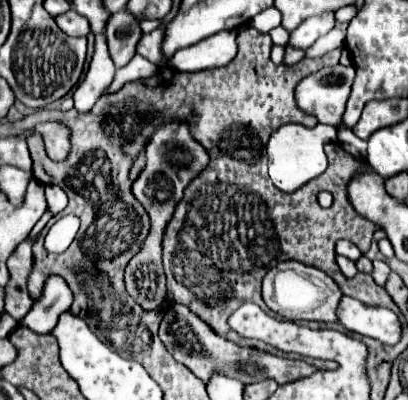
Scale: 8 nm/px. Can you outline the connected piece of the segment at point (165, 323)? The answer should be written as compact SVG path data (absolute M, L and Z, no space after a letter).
M172 304L166 308L162 316L162 324L160 324L160 340L168 348L168 352L174 356L174 360L190 368L190 372L196 378L200 378L204 384L208 384L214 374L236 378L242 384L260 382L264 378L274 378L278 384L286 384L286 382L294 382L302 376L310 376L316 372L316 368L306 364L304 360L286 360L286 358L278 358L274 354L256 350L256 348L240 348L236 344L200 344L196 336L196 316L190 314L186 306Z

